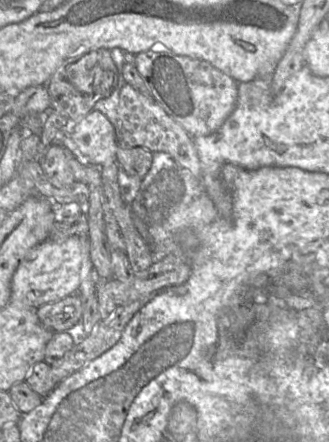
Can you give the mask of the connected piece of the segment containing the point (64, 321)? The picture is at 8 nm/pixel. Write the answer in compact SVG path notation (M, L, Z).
M76 292L64 299L36 308L36 313L44 327L54 333L60 333L73 328L81 321L82 302Z

